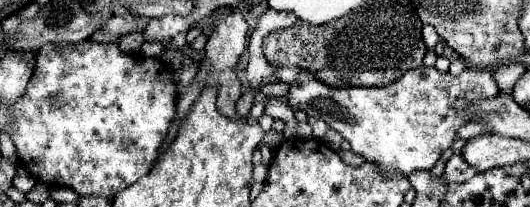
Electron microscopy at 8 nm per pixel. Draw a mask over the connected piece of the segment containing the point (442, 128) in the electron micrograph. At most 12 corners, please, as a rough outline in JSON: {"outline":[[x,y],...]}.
{"outline":[[422,65],[386,87],[306,73],[288,103],[384,177],[430,171],[500,89]]}

